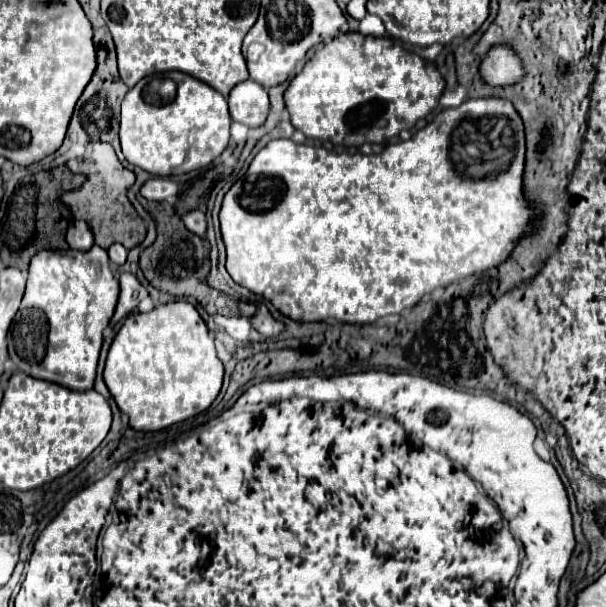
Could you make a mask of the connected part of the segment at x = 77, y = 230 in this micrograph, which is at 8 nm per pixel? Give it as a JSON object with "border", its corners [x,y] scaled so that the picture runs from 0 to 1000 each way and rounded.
{"border":[[[122,362],[116,369],[116,376],[112,376],[109,399],[122,412],[149,412],[155,405],[155,389],[152,389],[152,382],[149,382],[149,376],[145,376],[142,366]]]}

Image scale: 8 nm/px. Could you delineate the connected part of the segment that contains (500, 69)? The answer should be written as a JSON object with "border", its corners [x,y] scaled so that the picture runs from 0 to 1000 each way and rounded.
{"border":[[[822,72],[802,86],[799,99],[789,109],[789,122],[799,138],[812,145],[832,145],[855,138],[868,129],[861,96],[848,86],[845,76]]]}

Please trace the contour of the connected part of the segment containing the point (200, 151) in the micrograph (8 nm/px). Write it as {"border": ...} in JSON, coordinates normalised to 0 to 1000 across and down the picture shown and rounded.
{"border":[[[304,119],[241,125],[200,168],[201,254],[215,270],[254,290],[307,287],[343,273],[370,250],[380,231],[380,204],[373,161],[343,138]]]}

